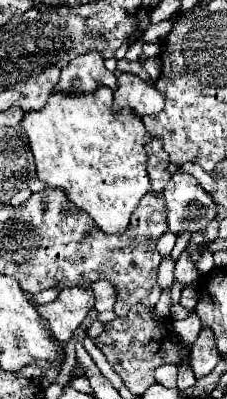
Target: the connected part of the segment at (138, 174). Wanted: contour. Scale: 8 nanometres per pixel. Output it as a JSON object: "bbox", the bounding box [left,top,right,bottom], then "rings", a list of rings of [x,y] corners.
{"bbox":[20,83,152,233],"rings":[[[98,83],[98,91],[82,95],[52,91],[46,105],[38,111],[28,111],[20,125],[34,153],[38,179],[42,179],[48,187],[66,189],[68,199],[78,209],[86,211],[104,233],[122,233],[128,227],[130,215],[134,213],[138,201],[150,189],[144,143],[148,143],[152,135],[146,131],[142,119],[132,109],[120,109],[114,113],[112,89]]]}

